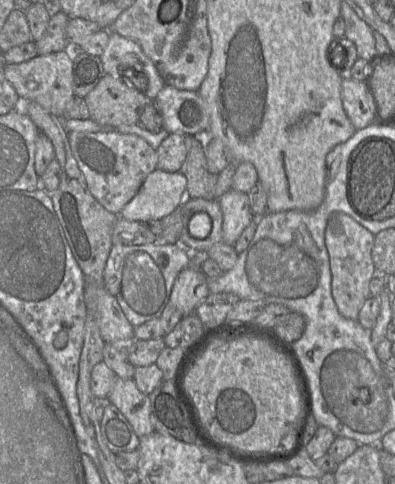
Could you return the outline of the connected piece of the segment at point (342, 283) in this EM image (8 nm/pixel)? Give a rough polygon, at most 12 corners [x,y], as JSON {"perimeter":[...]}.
{"perimeter":[[330,214],[325,245],[339,313],[358,320],[377,274],[375,235]]}

